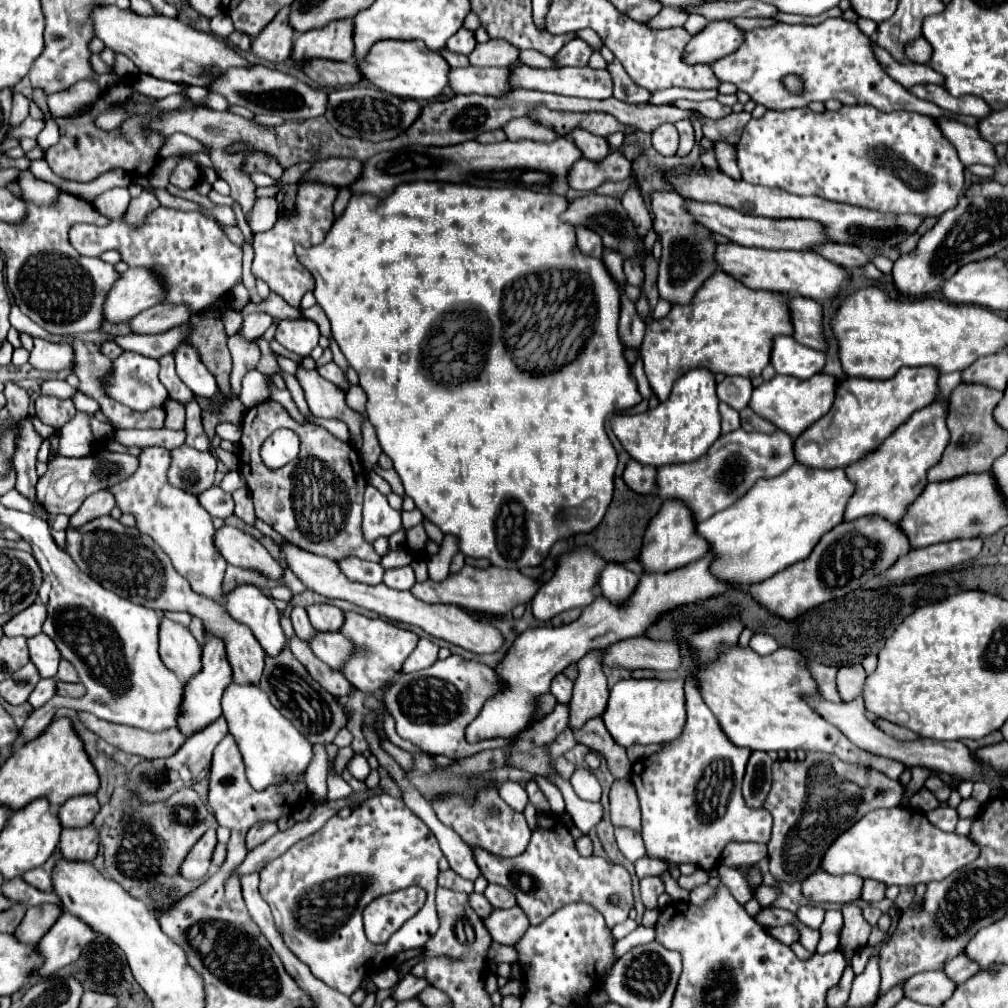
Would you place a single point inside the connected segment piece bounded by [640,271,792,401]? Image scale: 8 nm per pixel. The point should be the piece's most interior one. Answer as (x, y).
(728, 328)

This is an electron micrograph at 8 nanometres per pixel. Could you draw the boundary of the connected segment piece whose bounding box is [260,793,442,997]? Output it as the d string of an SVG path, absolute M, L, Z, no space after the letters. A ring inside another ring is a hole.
M382 793L366 799L348 819L330 817L322 829L294 843L284 855L270 861L260 871L260 893L270 905L276 929L280 931L288 949L310 967L316 979L350 997L360 987L360 981L368 975L368 971L374 969L376 961L386 961L406 949L420 949L430 939L430 935L436 933L438 915L434 905L434 891L438 887L436 877L440 857L440 847L436 845L436 837L428 833L428 827L410 813L402 799ZM410 885L418 885L428 893L420 913L406 921L386 943L370 943L362 925L364 907L380 895L394 893Z

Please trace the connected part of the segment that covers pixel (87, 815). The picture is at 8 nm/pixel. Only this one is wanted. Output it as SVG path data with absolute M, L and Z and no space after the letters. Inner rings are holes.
M84 795L84 797L72 797L72 801L66 801L58 809L58 817L62 821L62 827L84 827L90 825L100 811L100 803L96 795Z

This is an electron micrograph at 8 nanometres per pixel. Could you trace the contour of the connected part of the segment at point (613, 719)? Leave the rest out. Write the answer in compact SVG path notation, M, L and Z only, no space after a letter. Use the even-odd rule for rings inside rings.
M626 679L610 689L610 701L602 715L606 729L614 741L630 747L634 743L670 743L686 725L686 697L684 681L662 681L662 679Z

